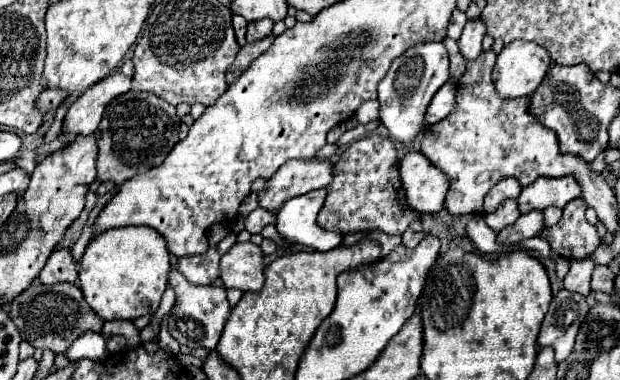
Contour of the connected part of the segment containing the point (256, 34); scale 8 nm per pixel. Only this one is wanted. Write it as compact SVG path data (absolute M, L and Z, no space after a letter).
M260 19L260 21L248 23L248 33L246 33L248 43L254 43L254 41L264 39L266 35L270 35L272 33L272 27L274 27L274 21L272 19Z

